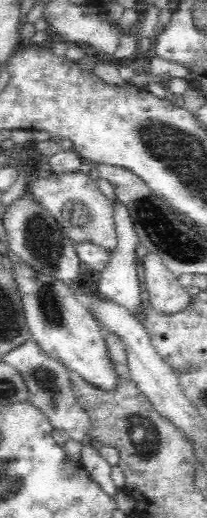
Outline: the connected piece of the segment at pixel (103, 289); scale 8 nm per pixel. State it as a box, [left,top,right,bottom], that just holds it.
[97,199,144,319]

